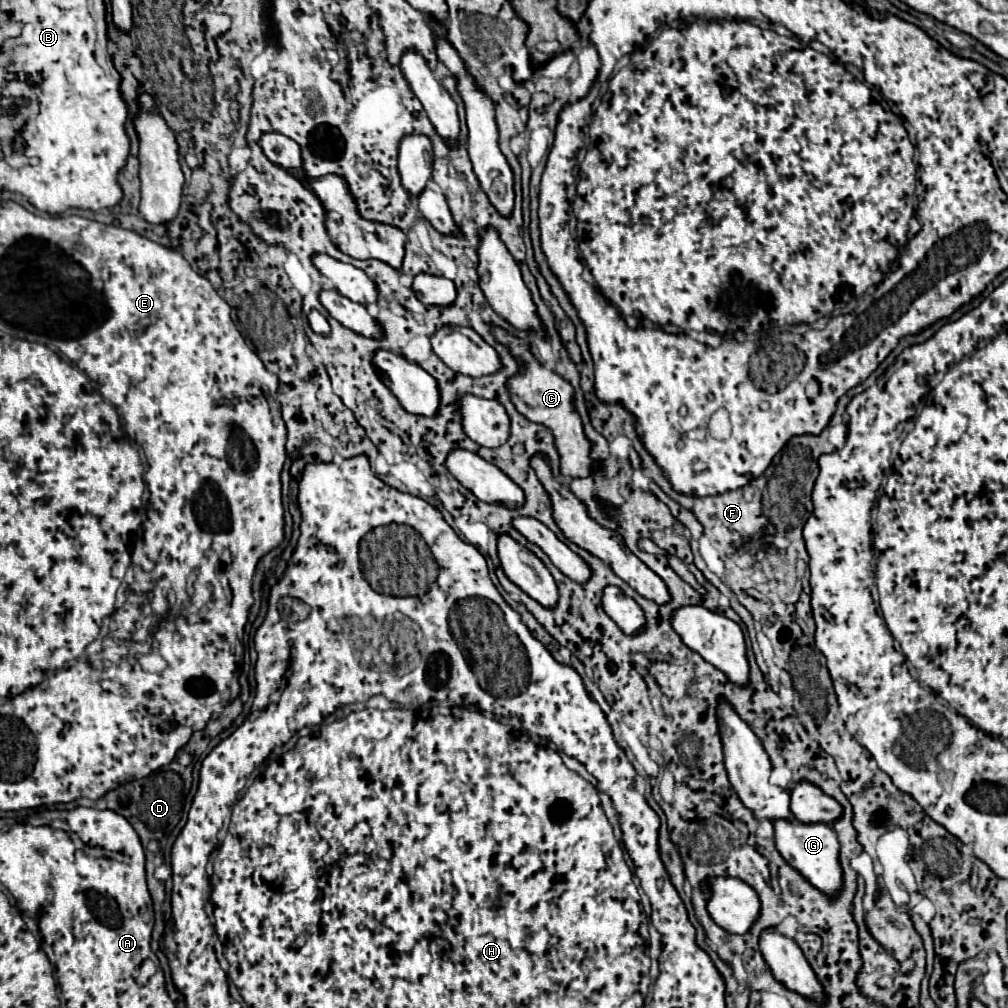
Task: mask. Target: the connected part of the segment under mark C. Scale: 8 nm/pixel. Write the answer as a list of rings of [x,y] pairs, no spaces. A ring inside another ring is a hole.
[[[495,327],[495,337],[503,343],[509,345],[511,351],[515,351],[515,355],[519,355],[519,359],[523,359],[523,363],[527,363],[527,367],[521,371],[521,375],[513,377],[509,383],[509,391],[511,391],[511,401],[515,403],[517,411],[521,415],[525,415],[527,419],[531,419],[533,423],[541,423],[545,427],[549,427],[555,435],[555,445],[557,451],[561,455],[561,475],[565,477],[591,477],[593,475],[593,459],[591,455],[591,441],[587,439],[585,431],[583,431],[583,421],[575,409],[575,391],[571,387],[569,381],[565,381],[563,377],[559,377],[557,373],[545,369],[527,349],[527,343],[523,343],[523,339],[515,339],[513,335],[509,335],[507,331]]]

